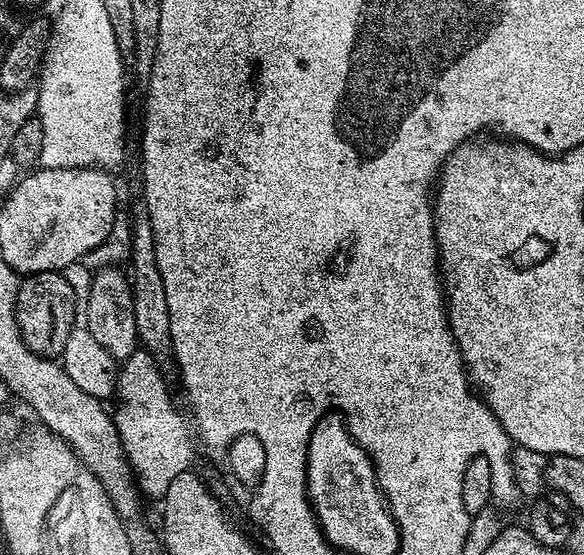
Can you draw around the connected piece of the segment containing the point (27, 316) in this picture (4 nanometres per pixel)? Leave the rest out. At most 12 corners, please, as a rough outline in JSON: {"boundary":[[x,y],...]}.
{"boundary":[[63,272],[34,273],[16,296],[20,338],[59,358],[70,339],[74,291]]}

